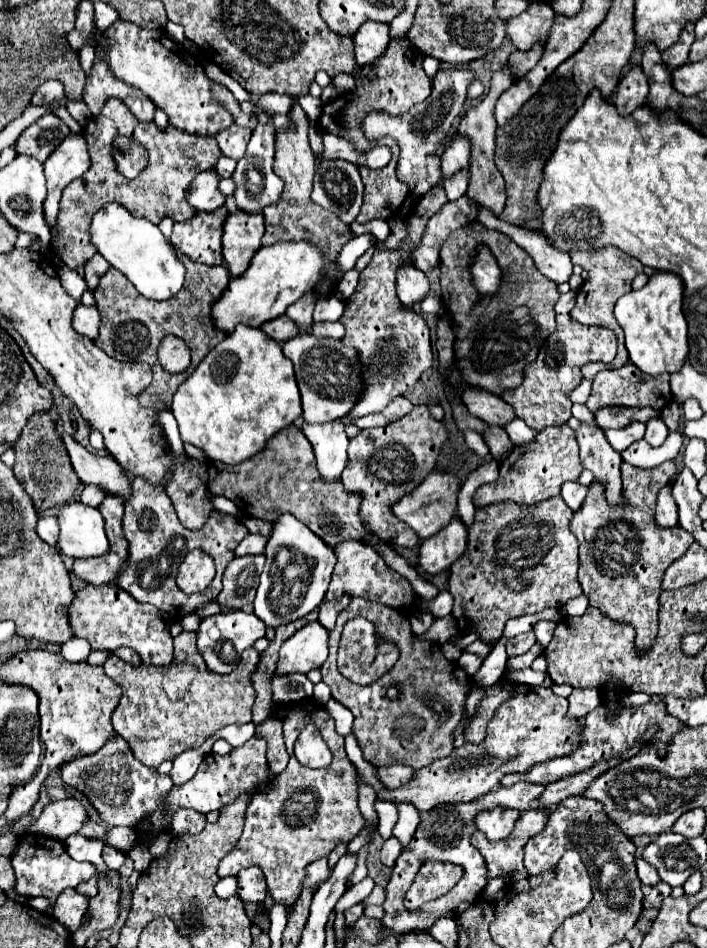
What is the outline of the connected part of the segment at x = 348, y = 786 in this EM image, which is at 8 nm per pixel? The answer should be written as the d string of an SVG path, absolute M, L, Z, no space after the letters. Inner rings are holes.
M308 700L300 708L290 708L286 712L286 716L282 718L282 724L284 724L284 740L286 740L286 750L290 754L290 762L288 762L286 770L282 774L278 774L268 788L264 788L262 792L256 792L252 796L252 800L248 804L248 810L246 810L244 832L242 832L236 848L226 858L222 858L218 874L222 878L232 876L232 874L238 874L242 868L258 864L262 868L264 876L266 876L268 892L272 894L272 898L276 902L282 902L282 904L294 904L296 898L300 896L300 882L304 880L304 868L310 862L314 862L322 856L328 856L338 842L350 842L362 830L364 816L358 808L358 774L356 774L356 768L348 760L346 750L344 750L344 738L334 730L334 720L326 712L326 708L320 706L320 704L314 704L312 700ZM306 704L312 704L314 710L310 710ZM308 722L312 722L320 728L326 744L330 746L330 750L336 758L336 760L332 760L332 764L328 768L320 768L320 770L306 768L294 756L294 742L296 742L298 734L302 732L302 728Z

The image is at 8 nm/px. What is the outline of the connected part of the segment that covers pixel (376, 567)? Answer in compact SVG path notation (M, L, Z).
M344 540L342 544L334 546L334 554L336 554L338 562L334 568L330 588L326 592L326 600L334 600L334 598L340 598L342 594L350 594L350 596L362 596L368 600L376 600L386 606L398 608L398 610L410 610L410 604L414 604L418 600L410 582L404 576L400 576L398 572L394 572L378 556L378 552L372 546L362 544L358 540Z

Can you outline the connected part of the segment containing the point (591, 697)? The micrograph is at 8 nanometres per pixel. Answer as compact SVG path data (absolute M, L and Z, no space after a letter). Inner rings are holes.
M576 688L568 696L568 702L570 702L568 716L572 720L578 720L578 718L584 718L588 712L592 712L602 702L602 696L600 696L600 690L596 688L586 688L586 690Z

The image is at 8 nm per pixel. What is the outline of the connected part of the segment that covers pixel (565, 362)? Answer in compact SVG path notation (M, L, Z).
M568 314L556 316L556 332L548 336L538 358L524 370L524 380L520 388L506 390L502 398L514 406L516 416L522 418L534 430L544 430L548 426L558 426L568 422L572 416L572 402L568 394L580 384L580 368L588 362L606 362L616 356L616 336L604 336L604 328L578 324Z

